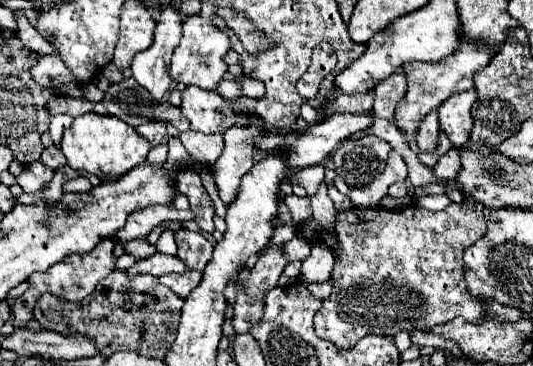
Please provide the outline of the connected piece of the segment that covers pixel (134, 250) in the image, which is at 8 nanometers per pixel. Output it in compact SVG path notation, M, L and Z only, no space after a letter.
M135 239L135 241L129 241L129 243L123 243L123 247L127 249L127 253L135 255L137 259L143 259L143 257L149 257L155 253L155 249L147 243L147 239Z

